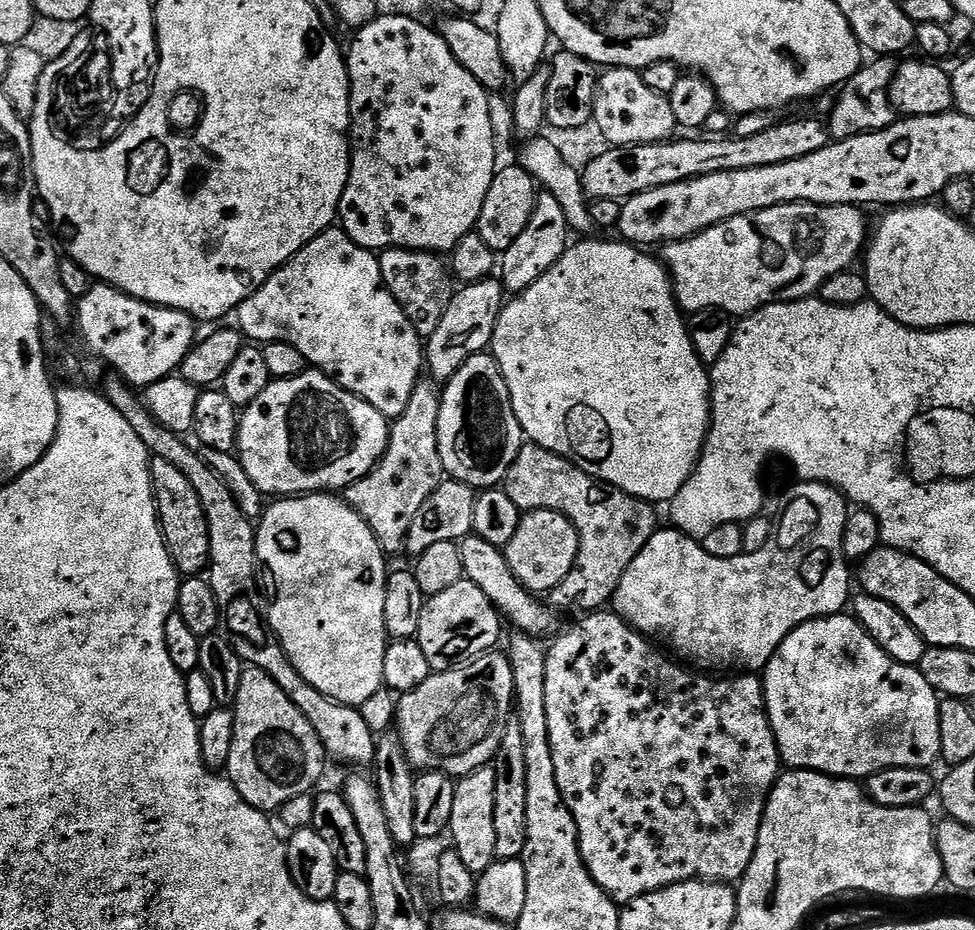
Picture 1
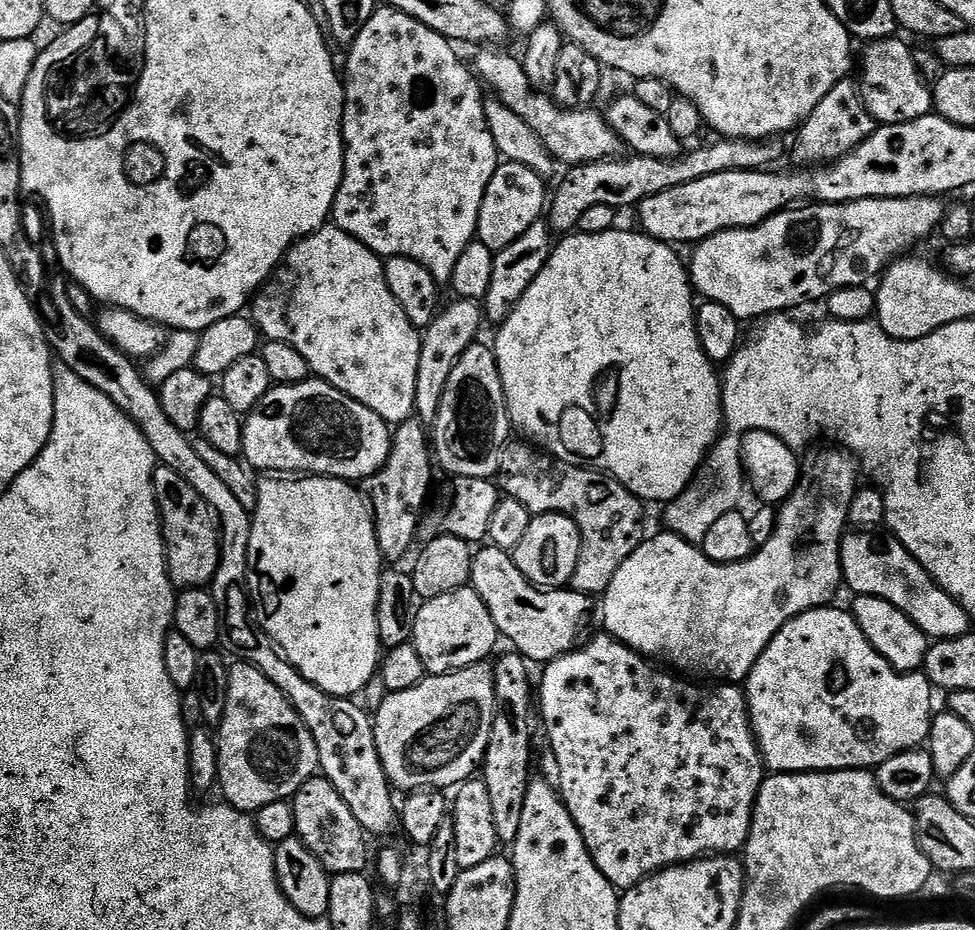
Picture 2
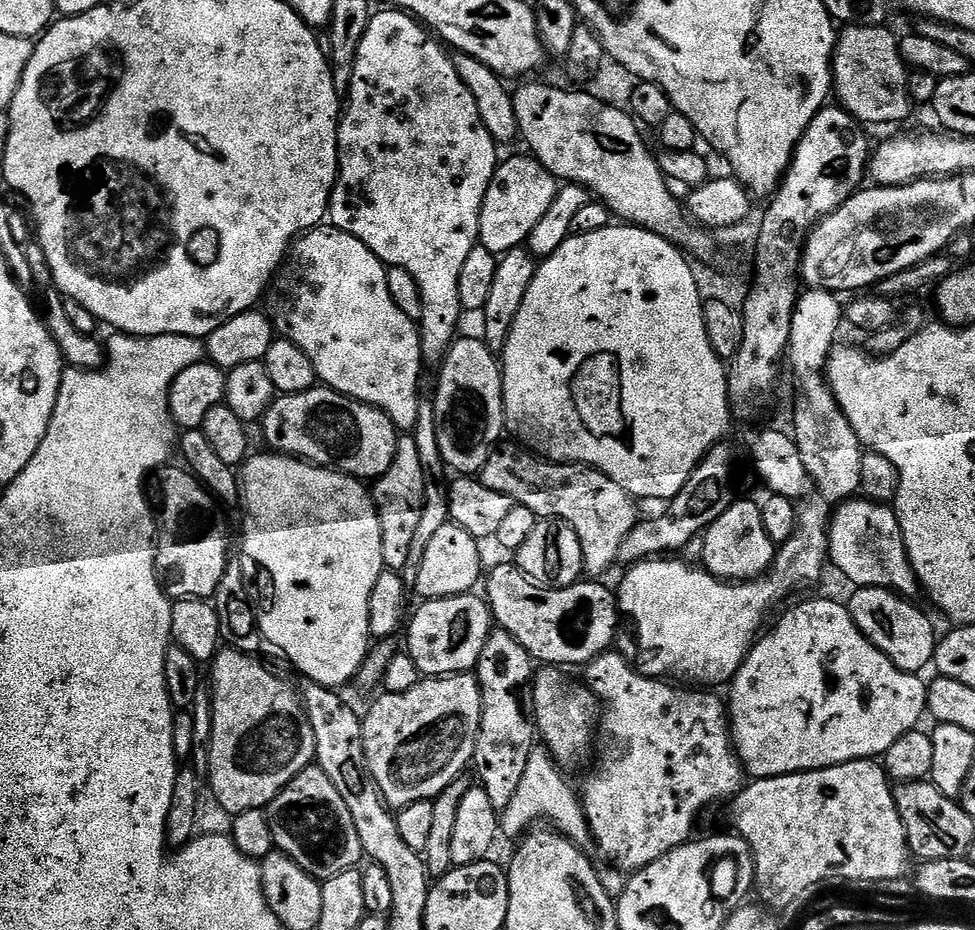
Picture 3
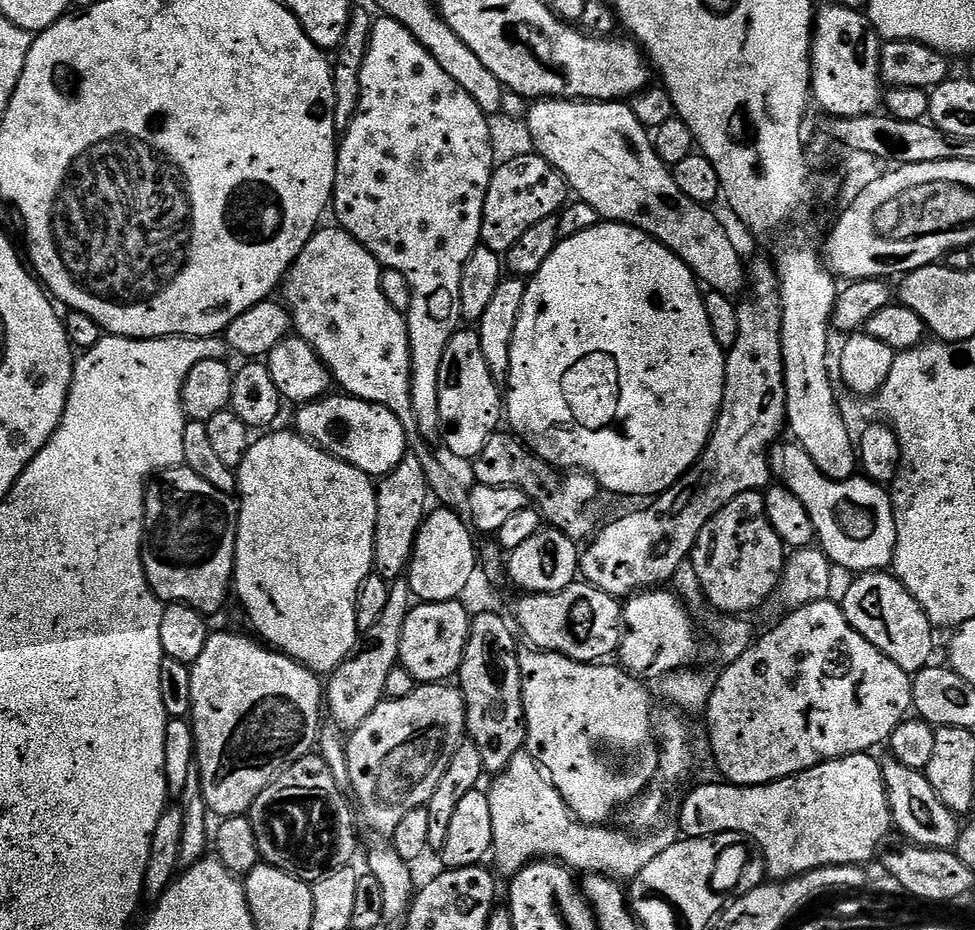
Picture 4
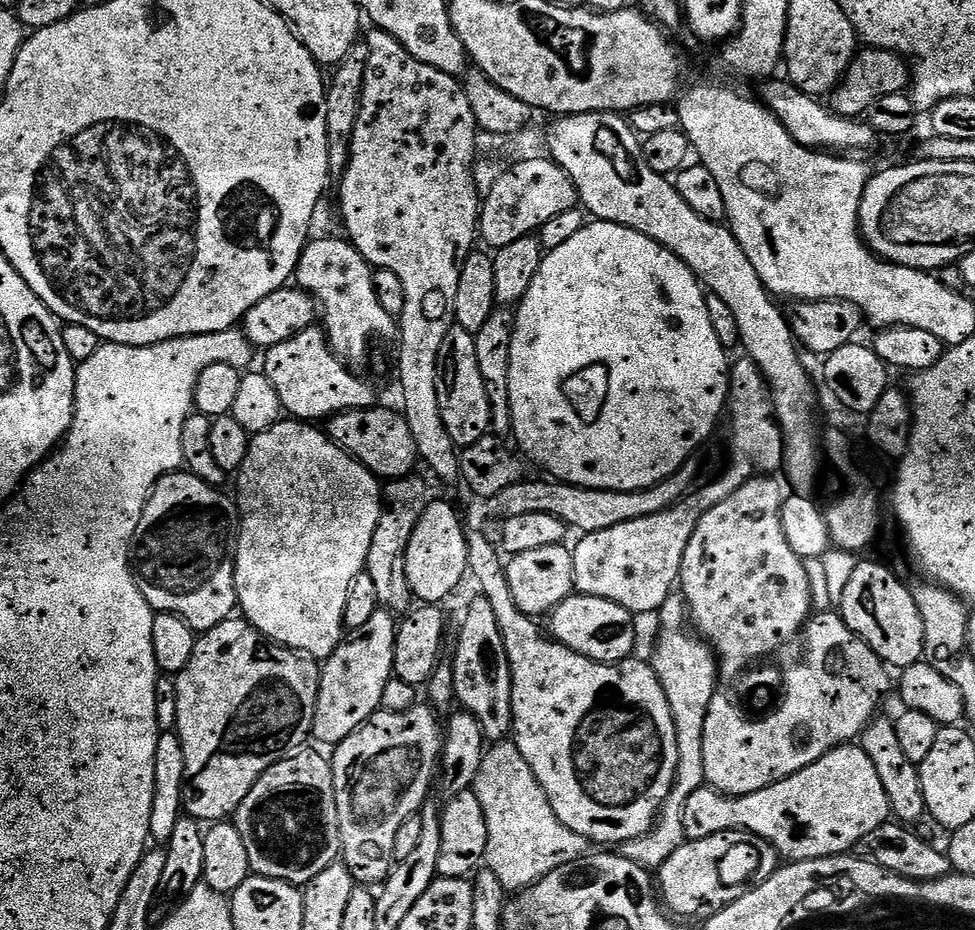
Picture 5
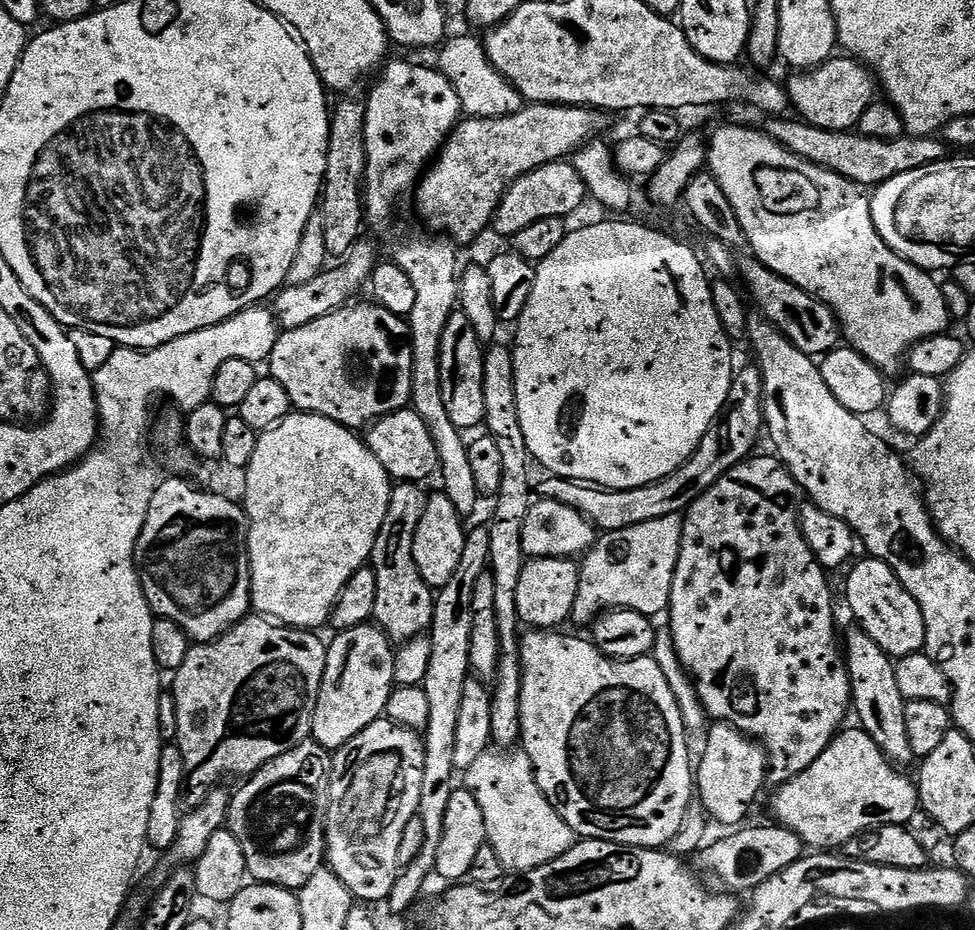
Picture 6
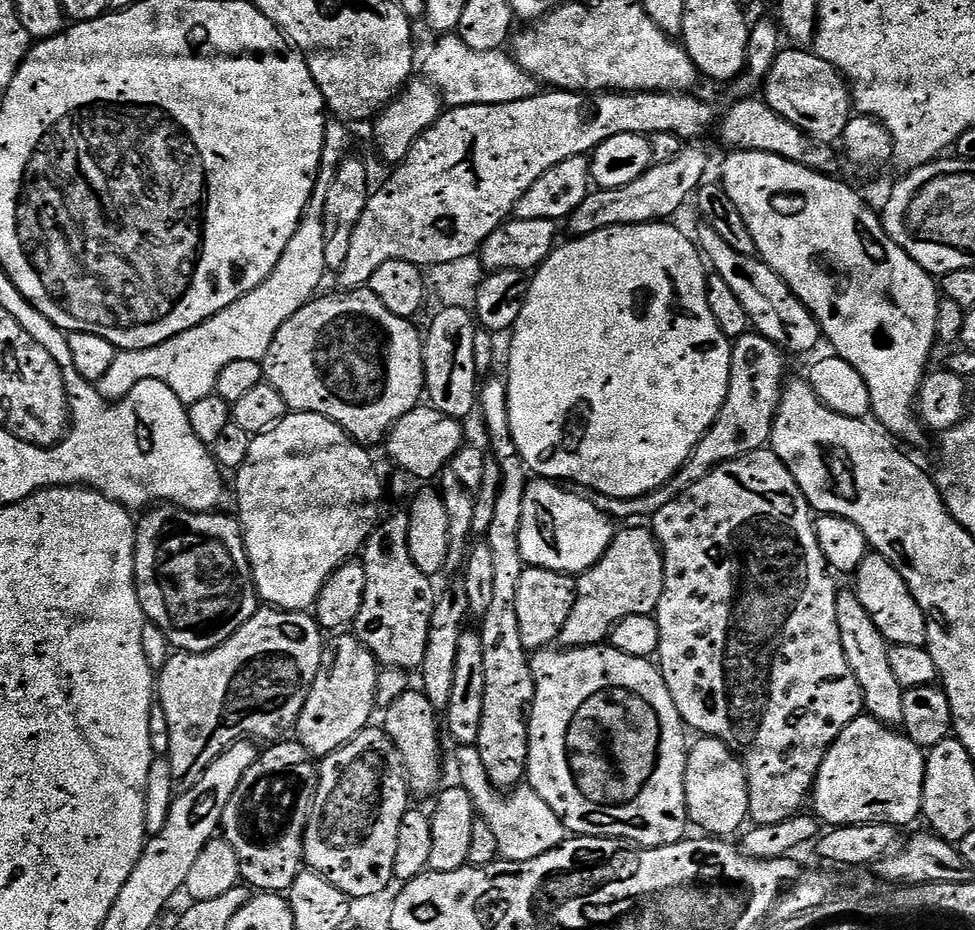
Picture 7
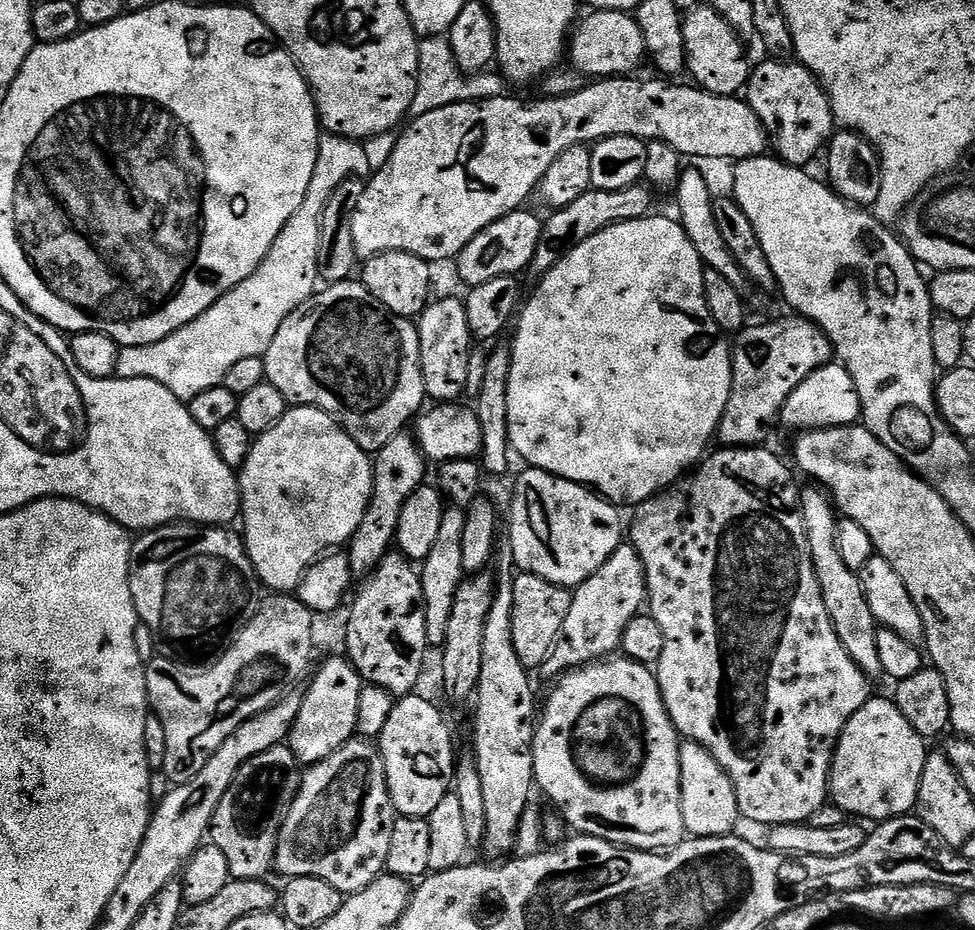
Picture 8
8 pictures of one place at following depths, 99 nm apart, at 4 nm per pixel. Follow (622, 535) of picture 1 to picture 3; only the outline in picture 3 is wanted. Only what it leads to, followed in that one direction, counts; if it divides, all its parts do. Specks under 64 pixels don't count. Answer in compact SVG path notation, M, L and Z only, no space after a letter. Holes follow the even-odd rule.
M504 442L492 449L486 466L478 473L480 483L498 490L498 494L506 494L513 505L526 506L538 518L568 524L578 534L578 542L582 542L584 572L592 578L604 578L612 563L620 560L622 542L626 542L630 530L638 523L633 497L596 468L558 464L519 443L511 443Z

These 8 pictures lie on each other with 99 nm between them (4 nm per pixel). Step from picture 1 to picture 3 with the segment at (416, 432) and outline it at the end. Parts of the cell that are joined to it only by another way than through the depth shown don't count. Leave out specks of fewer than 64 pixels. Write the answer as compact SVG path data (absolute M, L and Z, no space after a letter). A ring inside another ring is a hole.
M410 434L401 435L396 442L396 453L390 470L379 476L371 489L372 498L376 502L376 513L382 526L382 558L384 567L389 572L399 573L411 561L414 533L424 509L425 490L426 478L422 470L422 461L418 458L418 446Z

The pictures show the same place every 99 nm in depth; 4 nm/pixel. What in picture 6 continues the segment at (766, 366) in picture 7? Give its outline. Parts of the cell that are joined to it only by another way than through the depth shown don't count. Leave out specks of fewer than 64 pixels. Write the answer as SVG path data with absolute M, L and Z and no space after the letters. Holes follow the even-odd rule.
M756 366L744 368L735 373L730 386L730 394L726 394L724 409L718 418L706 430L702 442L694 450L694 454L674 474L662 478L658 482L650 482L646 486L638 486L630 490L614 490L613 488L597 488L594 484L581 484L579 480L567 480L561 476L549 475L548 480L539 481L538 492L545 500L562 502L562 506L570 506L578 510L592 523L592 527L601 533L614 530L626 530L626 526L638 526L638 522L654 522L654 518L670 518L680 516L688 511L694 503L718 478L722 478L731 468L749 459L757 451L756 443L760 434L765 431L764 422L764 380L760 377L760 369Z

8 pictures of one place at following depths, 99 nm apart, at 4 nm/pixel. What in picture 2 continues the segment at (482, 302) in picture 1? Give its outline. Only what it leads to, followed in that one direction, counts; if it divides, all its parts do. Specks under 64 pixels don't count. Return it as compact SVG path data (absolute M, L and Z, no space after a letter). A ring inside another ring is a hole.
M453 299L453 304L443 309L435 322L423 329L418 358L418 382L416 383L416 411L421 424L435 425L438 410L442 406L442 394L446 394L446 382L450 382L450 374L454 374L454 366L458 366L458 358L471 344L477 343L480 323L486 317L481 305L475 300Z

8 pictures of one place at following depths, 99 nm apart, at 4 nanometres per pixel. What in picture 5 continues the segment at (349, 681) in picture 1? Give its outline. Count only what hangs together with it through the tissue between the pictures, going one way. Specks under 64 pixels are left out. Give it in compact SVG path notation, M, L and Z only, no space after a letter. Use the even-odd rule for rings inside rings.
M284 418L270 430L257 432L252 436L248 457L238 473L238 479L240 479L238 507L241 517L240 549L236 552L236 599L243 619L255 626L262 635L267 636L275 644L283 644L285 648L293 648L296 652L317 662L323 662L330 654L334 654L334 650L346 636L344 627L346 598L350 594L350 586L356 581L358 574L365 571L368 562L370 542L374 538L374 530L378 526L382 507L382 484L361 460L351 456L344 448L339 448L327 431L320 429L319 432L316 428L319 427L308 422Z

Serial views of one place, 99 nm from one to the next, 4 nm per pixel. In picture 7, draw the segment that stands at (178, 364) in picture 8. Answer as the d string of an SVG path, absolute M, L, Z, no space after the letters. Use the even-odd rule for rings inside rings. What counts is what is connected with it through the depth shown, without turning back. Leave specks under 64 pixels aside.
M336 118L325 123L322 162L312 197L302 214L298 230L294 230L294 238L290 238L270 278L266 278L262 286L250 290L250 294L238 298L238 302L226 306L226 310L158 346L146 350L117 351L114 366L110 366L110 371L102 374L98 381L100 393L105 400L115 402L130 394L130 390L134 390L140 380L161 380L187 406L198 402L198 398L206 398L215 393L218 374L222 374L230 362L263 361L274 342L274 334L278 334L281 326L321 291L320 283L329 271L326 266L324 207L330 182L334 182L338 166L344 161L345 155L353 151L352 132L348 128L351 127L347 123Z

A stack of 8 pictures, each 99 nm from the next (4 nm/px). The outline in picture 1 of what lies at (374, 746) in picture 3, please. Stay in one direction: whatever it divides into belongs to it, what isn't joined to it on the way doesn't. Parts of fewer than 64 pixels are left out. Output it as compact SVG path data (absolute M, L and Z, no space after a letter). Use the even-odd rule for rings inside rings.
M500 650L483 652L469 664L429 676L426 682L422 682L422 686L399 697L394 732L404 747L404 757L413 769L420 772L444 772L453 778L469 776L474 770L491 765L508 729L508 721L513 719L515 698L514 670L507 655Z

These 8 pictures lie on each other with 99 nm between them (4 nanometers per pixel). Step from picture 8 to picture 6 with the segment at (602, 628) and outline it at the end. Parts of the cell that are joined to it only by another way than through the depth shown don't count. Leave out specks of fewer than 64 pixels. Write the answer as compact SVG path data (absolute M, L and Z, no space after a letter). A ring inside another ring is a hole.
M671 516L603 533L580 564L578 598L574 598L571 623L591 625L597 616L609 610L637 612L649 618L656 618L659 612L667 613L683 529L683 519Z

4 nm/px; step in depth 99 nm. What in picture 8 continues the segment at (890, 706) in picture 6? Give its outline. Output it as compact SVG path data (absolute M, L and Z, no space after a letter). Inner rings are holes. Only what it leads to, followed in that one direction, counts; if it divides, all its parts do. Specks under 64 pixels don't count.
M823 487L804 488L800 494L800 513L806 526L808 545L812 551L812 560L816 563L816 573L822 586L822 598L826 602L826 610L830 614L830 622L850 658L854 658L856 665L870 678L884 676L881 656L878 655L878 627L874 614L870 610L870 602L866 602L866 594L860 585L860 577L857 573L842 562L842 554L838 554L838 542L836 541L836 525L838 512L830 499L829 493Z

